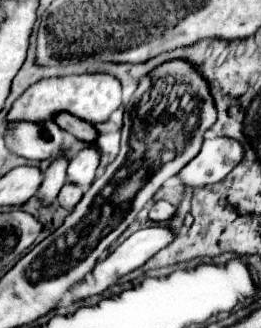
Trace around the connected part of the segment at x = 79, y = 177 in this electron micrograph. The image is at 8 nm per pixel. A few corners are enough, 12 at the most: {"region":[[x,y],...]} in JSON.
{"region":[[94,145],[68,165],[68,183],[88,187],[100,161]]}

